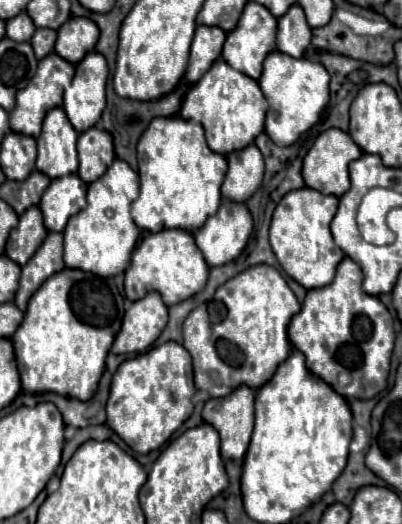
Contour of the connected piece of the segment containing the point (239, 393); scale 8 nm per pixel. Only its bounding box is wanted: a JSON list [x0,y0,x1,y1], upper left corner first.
[202,385,256,461]

